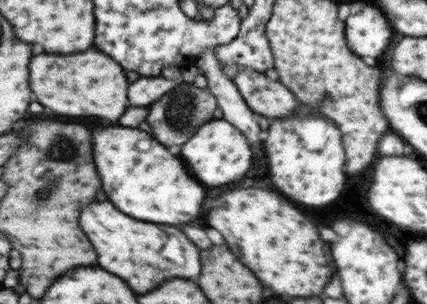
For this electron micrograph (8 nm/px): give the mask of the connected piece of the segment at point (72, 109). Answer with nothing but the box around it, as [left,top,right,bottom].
[31,49,127,119]

